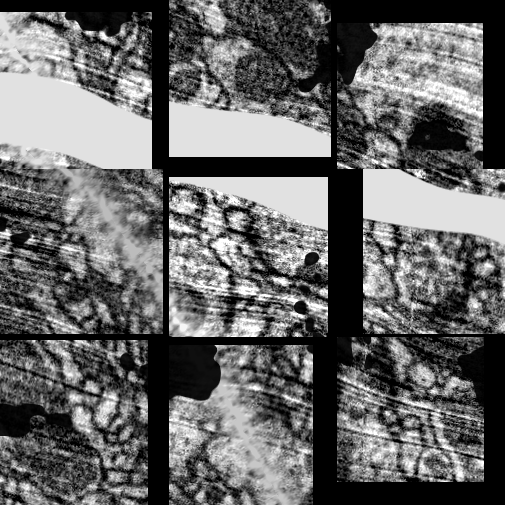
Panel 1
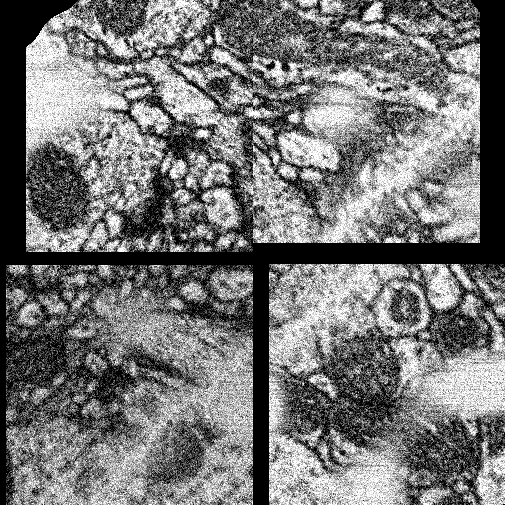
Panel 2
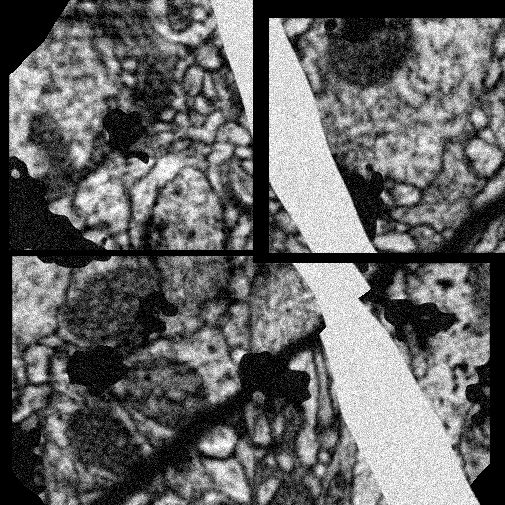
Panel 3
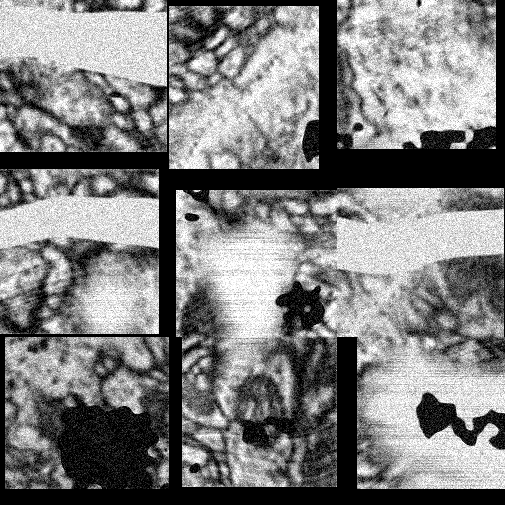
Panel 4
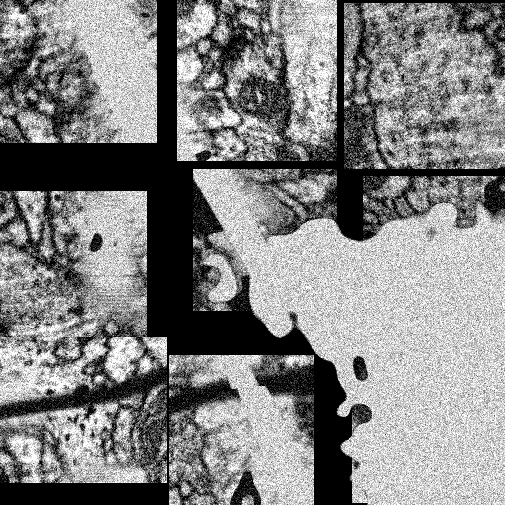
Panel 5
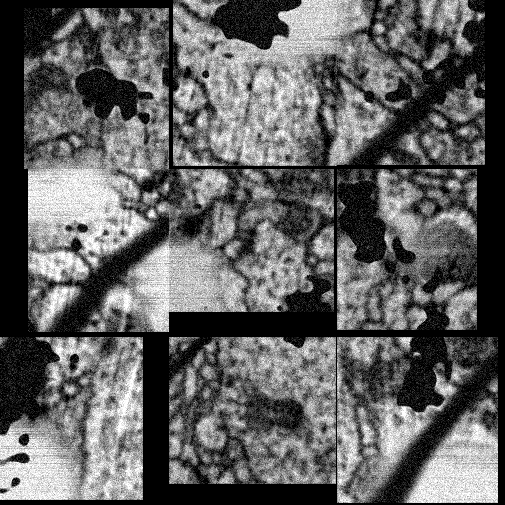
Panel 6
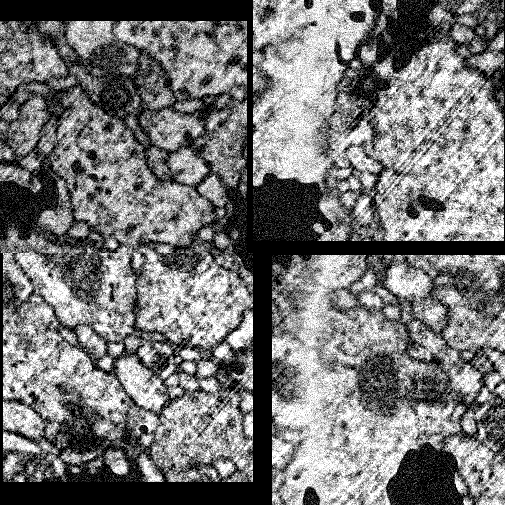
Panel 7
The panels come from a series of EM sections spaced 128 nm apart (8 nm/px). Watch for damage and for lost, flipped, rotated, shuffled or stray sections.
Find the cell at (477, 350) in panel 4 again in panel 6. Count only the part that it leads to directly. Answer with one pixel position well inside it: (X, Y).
(303, 225)

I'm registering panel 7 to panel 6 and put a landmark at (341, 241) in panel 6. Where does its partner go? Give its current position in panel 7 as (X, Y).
(408, 411)

